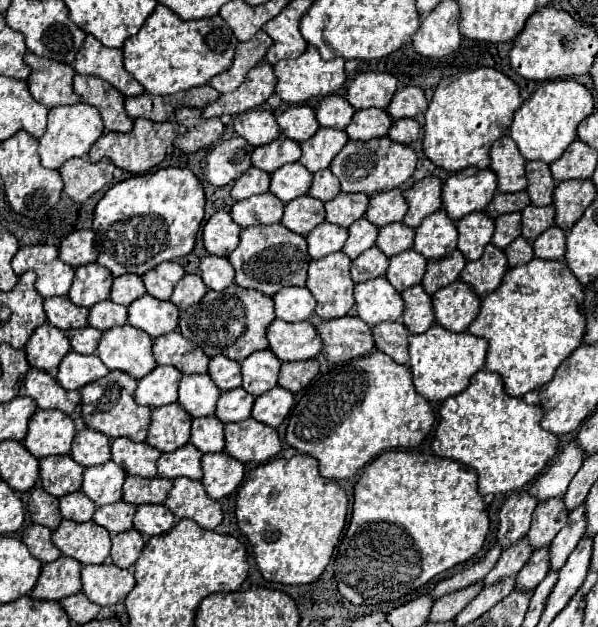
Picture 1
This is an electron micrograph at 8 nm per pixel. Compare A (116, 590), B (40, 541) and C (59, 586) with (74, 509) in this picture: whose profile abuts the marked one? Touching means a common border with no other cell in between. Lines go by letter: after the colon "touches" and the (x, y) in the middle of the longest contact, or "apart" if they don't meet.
A: apart
B: apart
C: apart

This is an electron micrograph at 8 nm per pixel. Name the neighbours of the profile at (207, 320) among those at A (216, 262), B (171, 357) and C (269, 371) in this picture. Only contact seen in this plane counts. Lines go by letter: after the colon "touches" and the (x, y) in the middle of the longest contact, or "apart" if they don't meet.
A: touches (222, 289)
B: touches (193, 343)
C: touches (252, 353)

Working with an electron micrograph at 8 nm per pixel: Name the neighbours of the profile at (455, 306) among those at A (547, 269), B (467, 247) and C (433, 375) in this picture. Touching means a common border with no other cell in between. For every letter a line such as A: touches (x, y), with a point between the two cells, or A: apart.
A: touches (476, 315)
B: apart
C: touches (448, 329)

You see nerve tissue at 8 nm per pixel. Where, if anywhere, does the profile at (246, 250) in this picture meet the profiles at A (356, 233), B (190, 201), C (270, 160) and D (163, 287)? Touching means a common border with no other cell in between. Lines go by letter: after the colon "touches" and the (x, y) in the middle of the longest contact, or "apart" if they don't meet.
A: apart
B: apart
C: apart
D: apart

